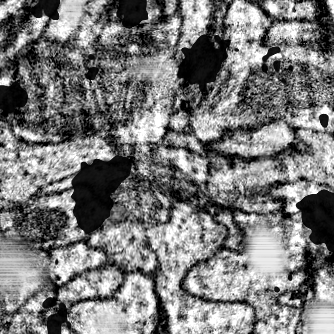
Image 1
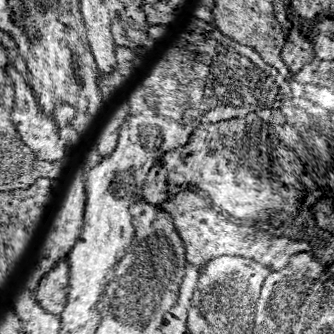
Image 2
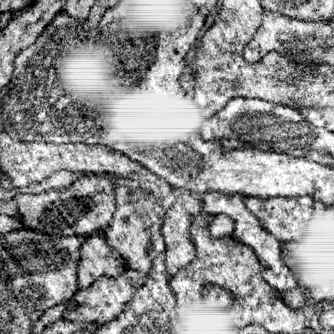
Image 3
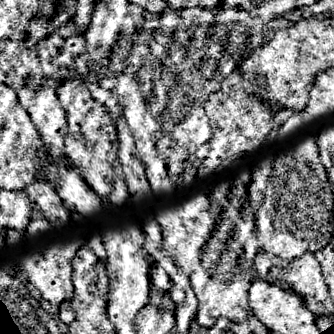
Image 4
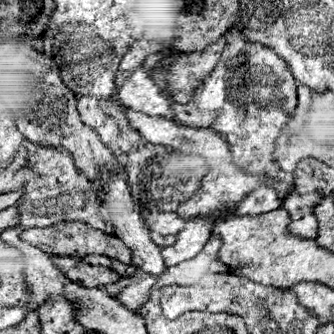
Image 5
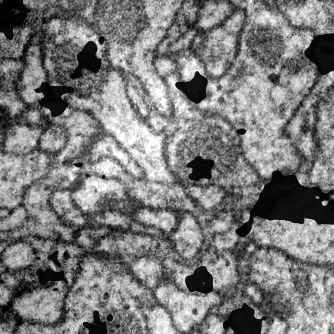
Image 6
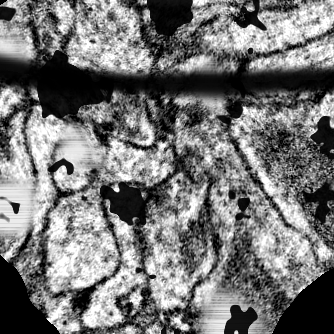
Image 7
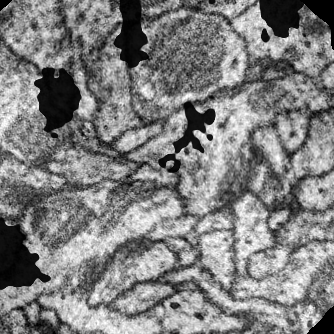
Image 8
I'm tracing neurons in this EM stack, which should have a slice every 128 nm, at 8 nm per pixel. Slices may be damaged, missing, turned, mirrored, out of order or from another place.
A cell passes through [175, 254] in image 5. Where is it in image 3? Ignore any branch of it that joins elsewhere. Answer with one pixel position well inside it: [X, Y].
[180, 249]

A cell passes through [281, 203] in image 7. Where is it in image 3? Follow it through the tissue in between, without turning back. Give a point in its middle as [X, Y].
[221, 72]

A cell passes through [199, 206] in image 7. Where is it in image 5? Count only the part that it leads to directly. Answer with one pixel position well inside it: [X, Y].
[314, 181]

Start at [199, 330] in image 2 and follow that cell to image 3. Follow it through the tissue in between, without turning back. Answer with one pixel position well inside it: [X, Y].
[318, 43]

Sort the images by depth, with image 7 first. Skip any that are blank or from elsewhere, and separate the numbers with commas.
7, 1, 3, 2, 4, 8, 5, 6

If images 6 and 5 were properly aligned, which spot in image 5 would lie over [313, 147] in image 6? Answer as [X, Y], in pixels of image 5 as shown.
[283, 177]

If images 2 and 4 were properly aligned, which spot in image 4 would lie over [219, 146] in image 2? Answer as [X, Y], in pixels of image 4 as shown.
[228, 118]

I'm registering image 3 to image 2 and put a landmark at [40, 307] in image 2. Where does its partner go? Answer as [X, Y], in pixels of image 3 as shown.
[299, 218]

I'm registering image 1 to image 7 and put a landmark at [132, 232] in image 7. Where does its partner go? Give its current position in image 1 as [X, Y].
[237, 277]

